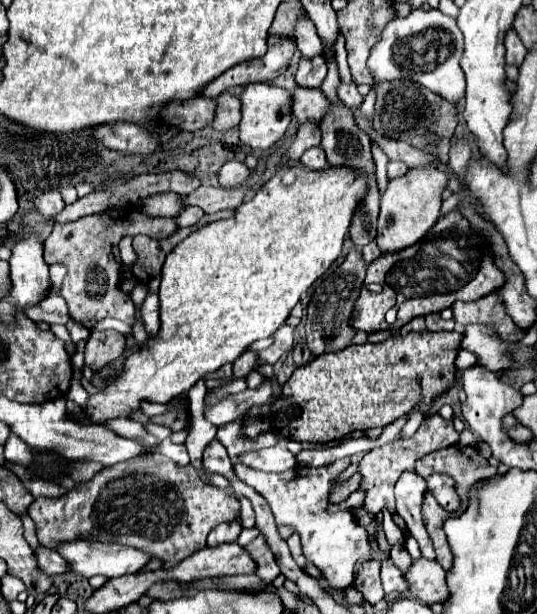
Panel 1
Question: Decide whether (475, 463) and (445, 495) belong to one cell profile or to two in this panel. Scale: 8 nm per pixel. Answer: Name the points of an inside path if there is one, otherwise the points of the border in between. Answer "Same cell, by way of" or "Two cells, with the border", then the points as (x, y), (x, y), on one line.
Two cells, with the border (425, 480), (429, 478), (430, 475), (433, 474), (448, 474), (451, 478), (455, 479), (456, 491), (465, 502)

